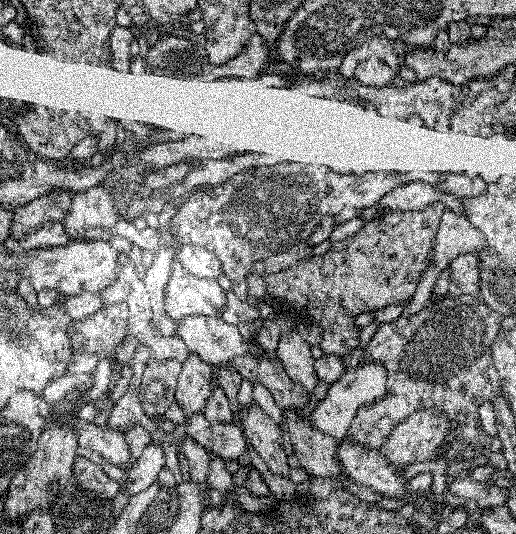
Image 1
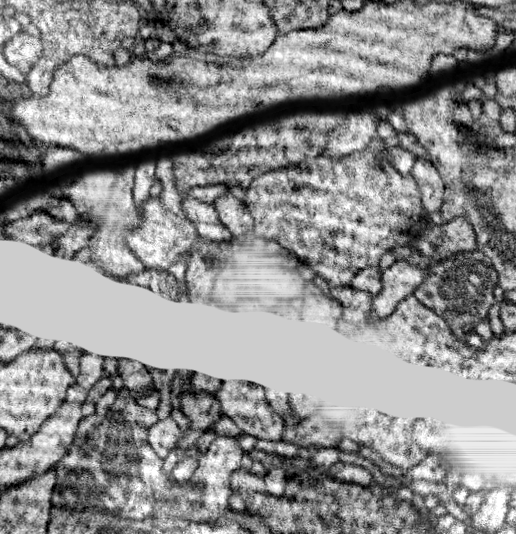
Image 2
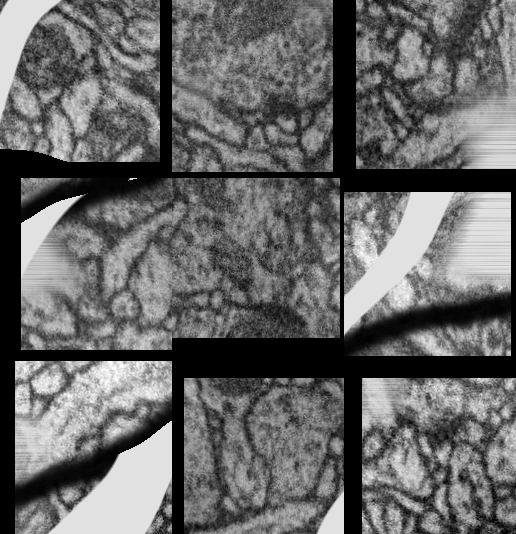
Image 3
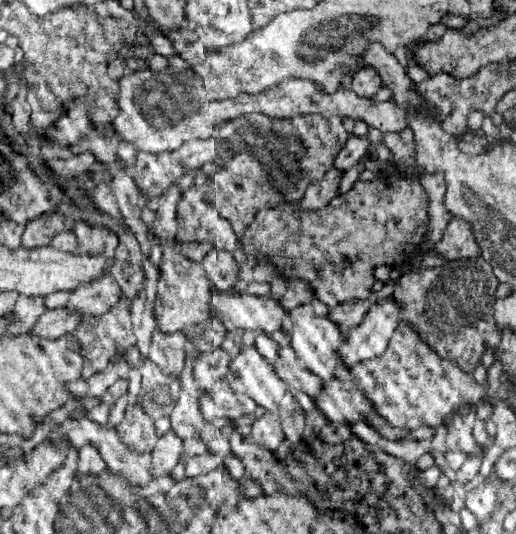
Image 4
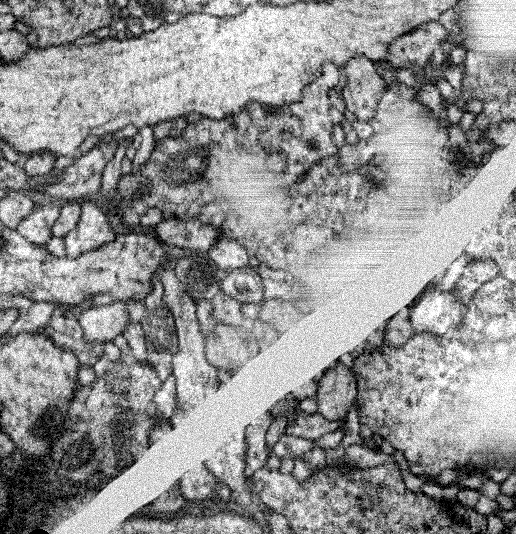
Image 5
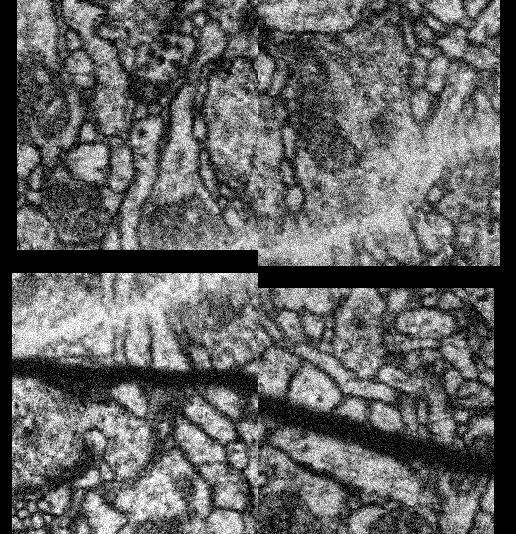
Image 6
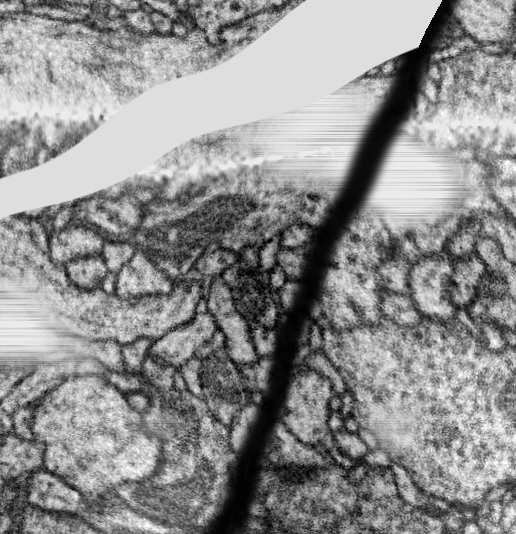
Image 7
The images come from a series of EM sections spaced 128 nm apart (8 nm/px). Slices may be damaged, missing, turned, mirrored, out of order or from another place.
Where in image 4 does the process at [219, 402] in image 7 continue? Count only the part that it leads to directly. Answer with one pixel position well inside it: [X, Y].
[168, 350]

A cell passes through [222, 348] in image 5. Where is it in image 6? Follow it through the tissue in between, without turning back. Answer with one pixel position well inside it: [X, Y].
[422, 322]

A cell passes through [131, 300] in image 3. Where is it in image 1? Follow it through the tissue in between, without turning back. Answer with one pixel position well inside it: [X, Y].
[239, 311]

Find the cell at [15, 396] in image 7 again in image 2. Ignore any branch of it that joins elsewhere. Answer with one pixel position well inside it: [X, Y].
[76, 240]

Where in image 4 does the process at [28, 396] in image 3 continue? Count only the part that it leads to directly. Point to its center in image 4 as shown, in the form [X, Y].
[28, 310]

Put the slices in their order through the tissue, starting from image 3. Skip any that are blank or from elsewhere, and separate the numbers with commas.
3, 6, 1, 4, 2, 5, 7

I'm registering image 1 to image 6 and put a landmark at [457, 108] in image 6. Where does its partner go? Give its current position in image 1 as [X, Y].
[438, 513]

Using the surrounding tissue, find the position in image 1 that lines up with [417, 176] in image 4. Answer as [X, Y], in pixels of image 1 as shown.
[413, 214]

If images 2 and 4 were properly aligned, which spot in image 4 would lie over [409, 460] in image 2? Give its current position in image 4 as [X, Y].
[416, 424]

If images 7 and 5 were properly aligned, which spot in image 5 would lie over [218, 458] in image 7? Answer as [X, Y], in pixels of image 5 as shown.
[149, 402]

